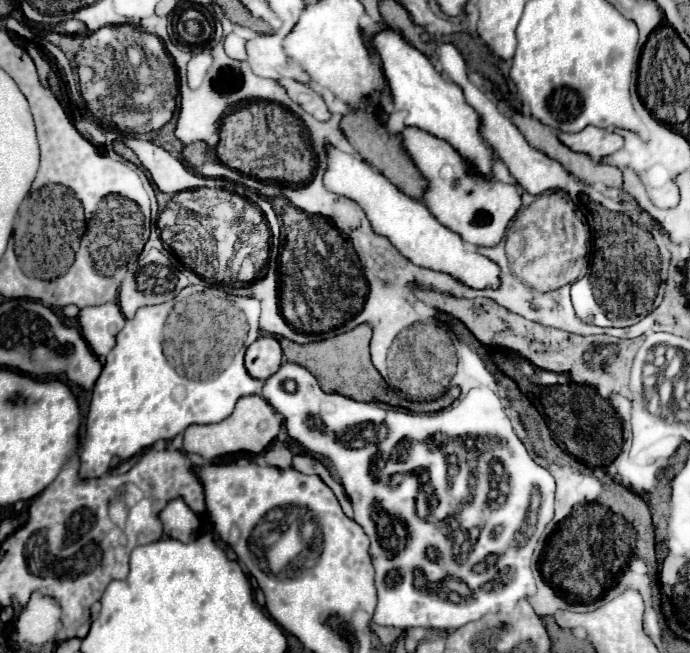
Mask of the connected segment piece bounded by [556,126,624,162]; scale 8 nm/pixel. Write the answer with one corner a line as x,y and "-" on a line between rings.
588,126
578,134
566,134
566,132
556,132
558,140
568,146
574,152
582,152
588,154
592,160
602,160
604,156
614,154
616,150
622,148
624,140
620,134
610,132
610,130
602,130
602,128
594,128

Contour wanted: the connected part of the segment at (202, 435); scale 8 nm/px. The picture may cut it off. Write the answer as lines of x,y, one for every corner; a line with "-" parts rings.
258,394
254,396
244,396
238,400
236,410
232,412
232,416
228,416
226,420
218,422
218,424
208,424
208,426
188,426
184,430
184,450
198,454
206,460
224,456
224,454
232,454
232,452
252,452
252,454
260,454
282,429
282,422
274,408

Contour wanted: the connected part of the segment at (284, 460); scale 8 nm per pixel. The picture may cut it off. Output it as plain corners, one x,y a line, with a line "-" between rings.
272,444
266,452
264,452
264,460
270,466
278,466
278,468
290,468
292,466
292,452
282,446
282,444

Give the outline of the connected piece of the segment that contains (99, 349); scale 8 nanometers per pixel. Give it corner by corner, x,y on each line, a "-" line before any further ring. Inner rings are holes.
116,302
82,308
78,324
90,348
98,356
106,356
116,346
116,336
122,330
126,318

